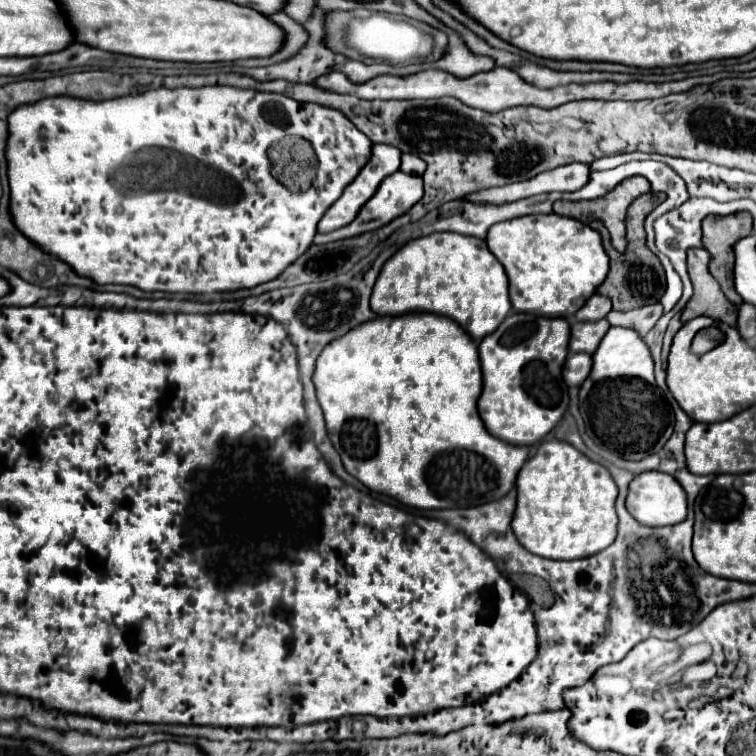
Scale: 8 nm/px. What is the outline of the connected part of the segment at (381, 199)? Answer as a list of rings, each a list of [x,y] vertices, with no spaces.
[[[398,170],[398,172],[394,172],[394,176],[388,176],[382,182],[382,188],[378,188],[378,192],[374,194],[374,200],[368,200],[368,204],[362,206],[362,212],[358,212],[358,216],[348,226],[342,226],[342,228],[338,228],[334,232],[328,232],[328,234],[316,234],[314,236],[314,244],[326,244],[330,240],[342,240],[346,236],[356,236],[356,234],[362,234],[366,230],[380,228],[382,224],[388,224],[390,220],[394,220],[394,218],[402,216],[404,212],[408,212],[408,208],[414,206],[422,196],[424,196],[422,176],[406,174],[406,172]]]

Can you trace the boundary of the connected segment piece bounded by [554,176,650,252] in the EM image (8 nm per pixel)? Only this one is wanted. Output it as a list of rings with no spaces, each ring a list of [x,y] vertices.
[[[630,176],[626,180],[622,180],[612,192],[608,192],[606,196],[602,198],[596,198],[596,200],[586,200],[586,202],[568,202],[568,200],[558,200],[554,202],[554,212],[560,214],[560,216],[568,216],[568,218],[576,218],[584,224],[590,224],[592,220],[602,220],[604,226],[608,228],[610,236],[612,236],[612,246],[618,250],[618,252],[624,252],[626,250],[626,230],[624,230],[624,220],[626,220],[626,210],[628,206],[642,194],[650,192],[650,182],[644,178],[644,176]]]

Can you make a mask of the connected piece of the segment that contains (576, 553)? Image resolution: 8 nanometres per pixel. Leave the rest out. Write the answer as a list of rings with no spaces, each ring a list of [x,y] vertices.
[[[560,440],[542,442],[536,454],[518,472],[516,488],[518,488],[518,502],[512,518],[512,530],[518,542],[528,552],[552,560],[574,560],[596,554],[614,542],[616,524],[618,524],[614,502],[618,496],[618,488],[610,472],[602,464],[592,462],[568,442],[560,442]]]

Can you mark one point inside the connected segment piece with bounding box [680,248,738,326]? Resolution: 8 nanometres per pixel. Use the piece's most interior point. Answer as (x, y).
(708, 300)

